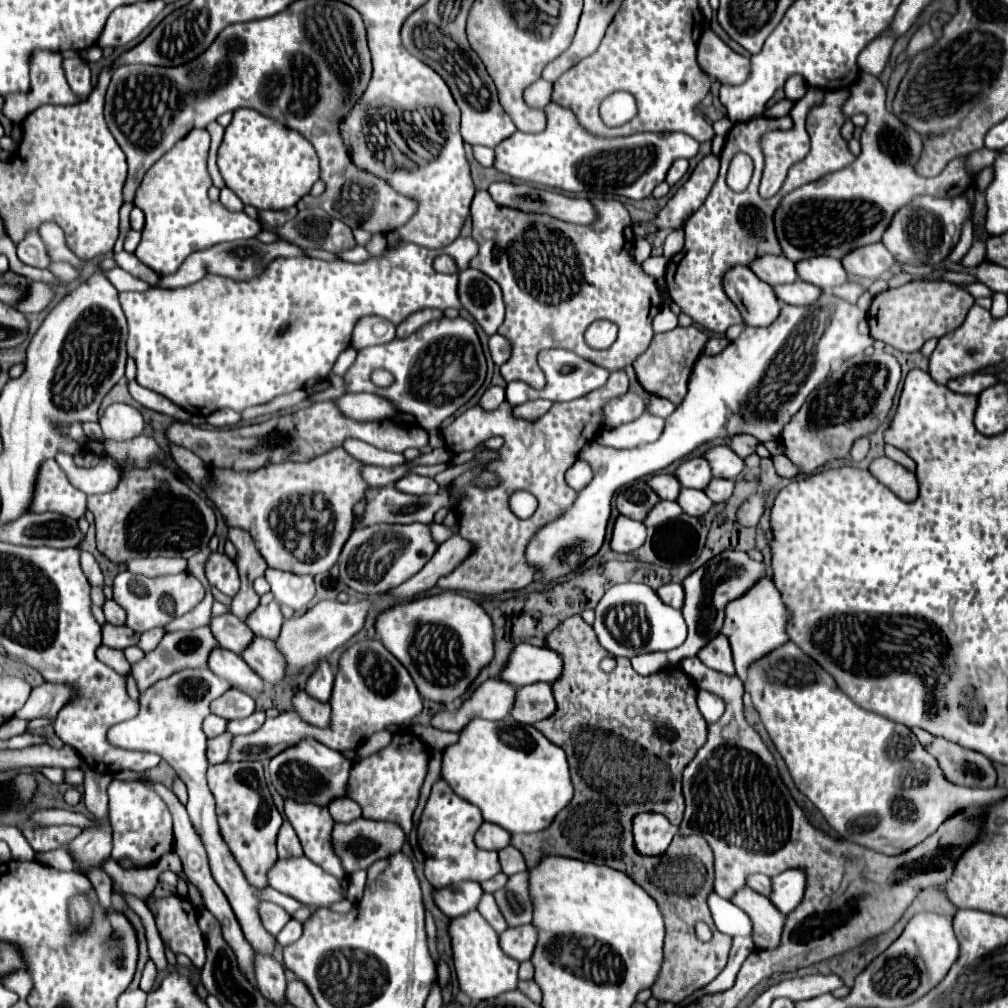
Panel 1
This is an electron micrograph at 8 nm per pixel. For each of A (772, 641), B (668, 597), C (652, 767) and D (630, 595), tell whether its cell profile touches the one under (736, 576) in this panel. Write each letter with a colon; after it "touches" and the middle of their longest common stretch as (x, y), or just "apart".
A: touches (736, 598)
B: touches (684, 595)
C: touches (648, 674)
D: touches (670, 648)

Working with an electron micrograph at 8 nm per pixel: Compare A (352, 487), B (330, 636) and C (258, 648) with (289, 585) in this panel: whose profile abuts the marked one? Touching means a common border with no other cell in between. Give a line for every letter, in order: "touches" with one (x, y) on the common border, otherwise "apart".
A: touches (289, 571)
B: touches (302, 611)
C: apart

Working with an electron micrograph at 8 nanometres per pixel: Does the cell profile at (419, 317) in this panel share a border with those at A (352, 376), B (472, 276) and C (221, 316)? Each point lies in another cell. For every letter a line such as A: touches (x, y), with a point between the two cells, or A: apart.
A: touches (420, 326)
B: apart
C: touches (419, 310)

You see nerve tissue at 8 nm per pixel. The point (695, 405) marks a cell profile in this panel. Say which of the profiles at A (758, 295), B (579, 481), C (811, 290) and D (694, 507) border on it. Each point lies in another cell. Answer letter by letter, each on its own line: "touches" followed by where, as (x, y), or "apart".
A: touches (768, 324)
B: touches (592, 471)
C: touches (803, 305)
D: apart

